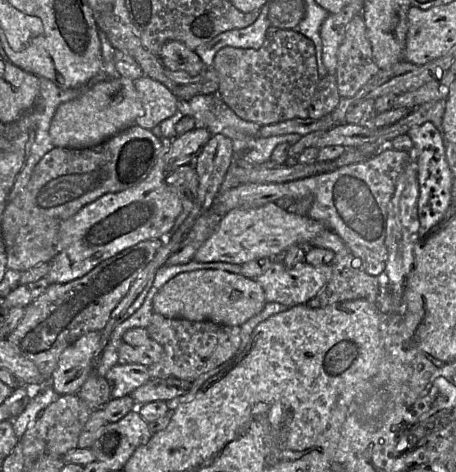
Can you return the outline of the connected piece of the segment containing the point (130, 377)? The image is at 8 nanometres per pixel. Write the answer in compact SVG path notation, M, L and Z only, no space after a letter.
M116 364L105 375L111 388L113 398L129 395L137 388L148 382L151 377L148 367L141 364Z

